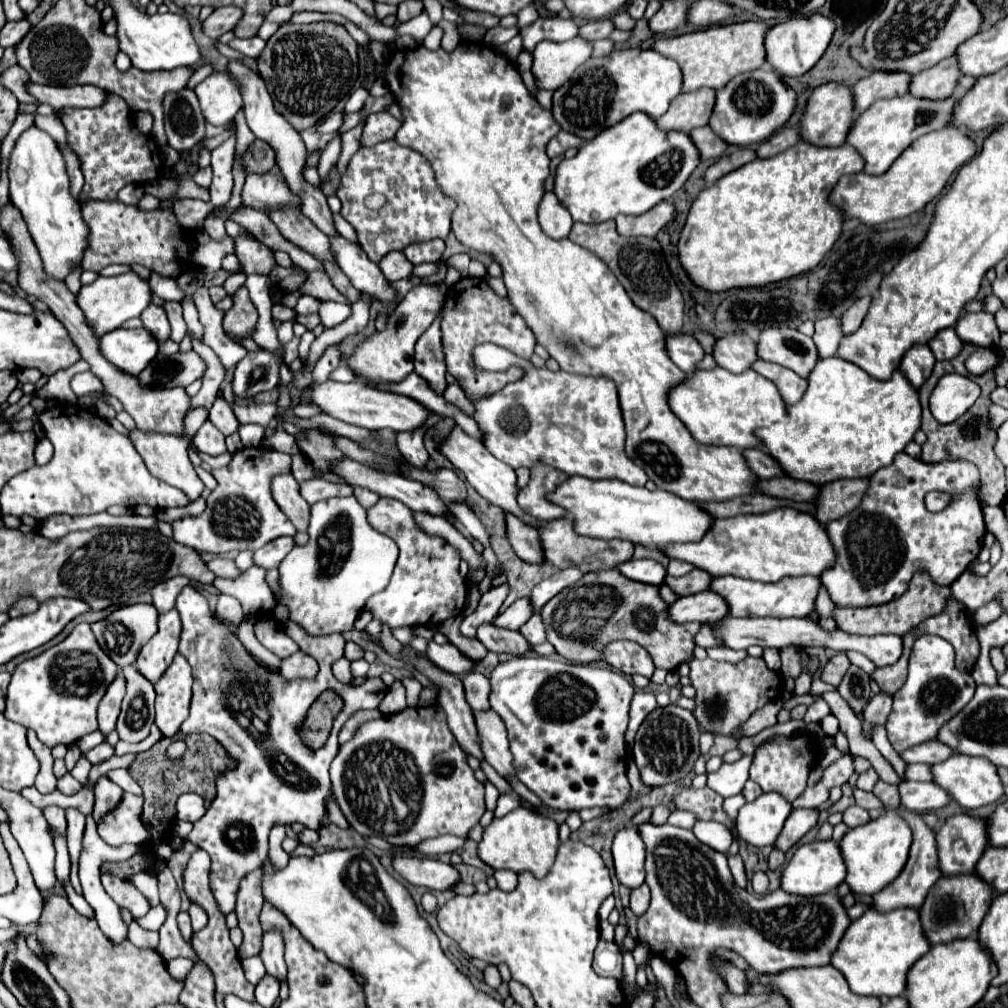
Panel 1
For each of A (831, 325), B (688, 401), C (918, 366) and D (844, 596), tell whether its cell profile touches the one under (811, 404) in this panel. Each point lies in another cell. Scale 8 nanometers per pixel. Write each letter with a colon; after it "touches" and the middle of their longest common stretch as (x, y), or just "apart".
A: touches (827, 357)
B: touches (768, 425)
C: touches (907, 379)
D: touches (886, 465)

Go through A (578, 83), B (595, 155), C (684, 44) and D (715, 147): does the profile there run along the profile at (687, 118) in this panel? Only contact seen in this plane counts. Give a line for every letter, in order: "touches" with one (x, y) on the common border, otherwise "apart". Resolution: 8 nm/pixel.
A: touches (669, 105)
B: touches (671, 130)
C: touches (699, 88)
D: touches (698, 126)

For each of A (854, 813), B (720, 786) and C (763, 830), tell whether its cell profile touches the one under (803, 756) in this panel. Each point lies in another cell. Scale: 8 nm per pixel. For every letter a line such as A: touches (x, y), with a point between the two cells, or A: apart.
A: apart
B: touches (749, 767)
C: touches (780, 794)

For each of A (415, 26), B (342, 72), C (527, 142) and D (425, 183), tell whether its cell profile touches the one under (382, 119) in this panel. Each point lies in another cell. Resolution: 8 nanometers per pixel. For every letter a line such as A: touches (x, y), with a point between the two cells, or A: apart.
A: apart
B: apart
C: touches (397, 130)
D: touches (377, 142)

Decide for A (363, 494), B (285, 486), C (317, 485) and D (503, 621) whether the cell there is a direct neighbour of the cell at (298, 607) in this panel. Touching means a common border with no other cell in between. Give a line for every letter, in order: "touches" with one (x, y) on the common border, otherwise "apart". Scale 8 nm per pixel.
A: touches (359, 502)
B: touches (309, 518)
C: touches (331, 497)
D: apart

